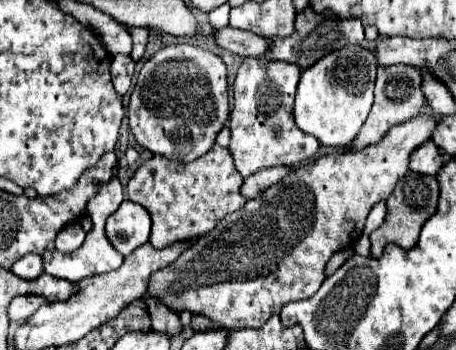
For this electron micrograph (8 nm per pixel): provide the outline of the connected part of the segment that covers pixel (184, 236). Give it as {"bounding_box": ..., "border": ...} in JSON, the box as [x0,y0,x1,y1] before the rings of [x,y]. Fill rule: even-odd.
{"bounding_box":[128,144,246,248],"border":[[[214,144],[204,156],[190,164],[174,164],[164,156],[142,162],[128,182],[128,198],[142,204],[152,216],[150,244],[166,248],[174,242],[194,240],[208,234],[226,214],[242,208],[246,198],[240,194],[242,176],[238,174],[228,148]]]}

